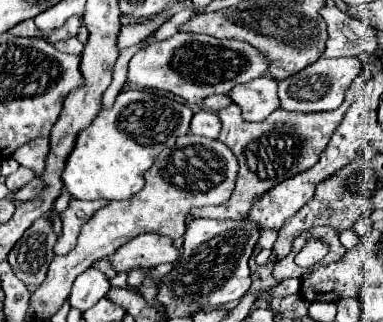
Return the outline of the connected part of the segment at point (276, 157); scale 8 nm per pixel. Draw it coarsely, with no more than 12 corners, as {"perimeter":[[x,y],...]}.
{"perimeter":[[351,101],[327,113],[275,109],[249,123],[231,103],[221,133],[235,189],[193,217],[243,219],[255,197],[307,171]]}

